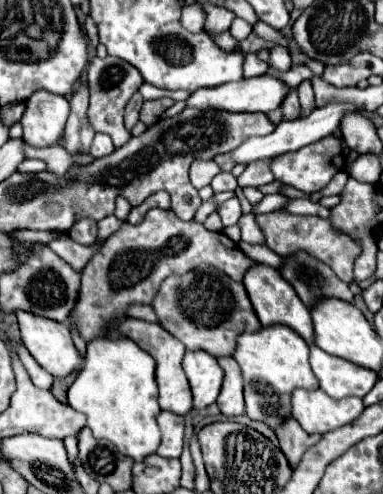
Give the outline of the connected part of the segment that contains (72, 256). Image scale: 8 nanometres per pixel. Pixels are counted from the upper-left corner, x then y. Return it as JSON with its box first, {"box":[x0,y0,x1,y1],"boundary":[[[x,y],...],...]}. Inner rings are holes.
{"box":[49,232,103,270],"boundary":[[[55,232],[55,236],[59,238],[53,238],[49,242],[49,248],[59,254],[67,264],[71,264],[75,270],[83,270],[85,264],[91,260],[91,256],[95,252],[99,252],[99,248],[103,243],[93,244],[91,246],[81,246],[81,244],[75,244],[67,232]]]}

